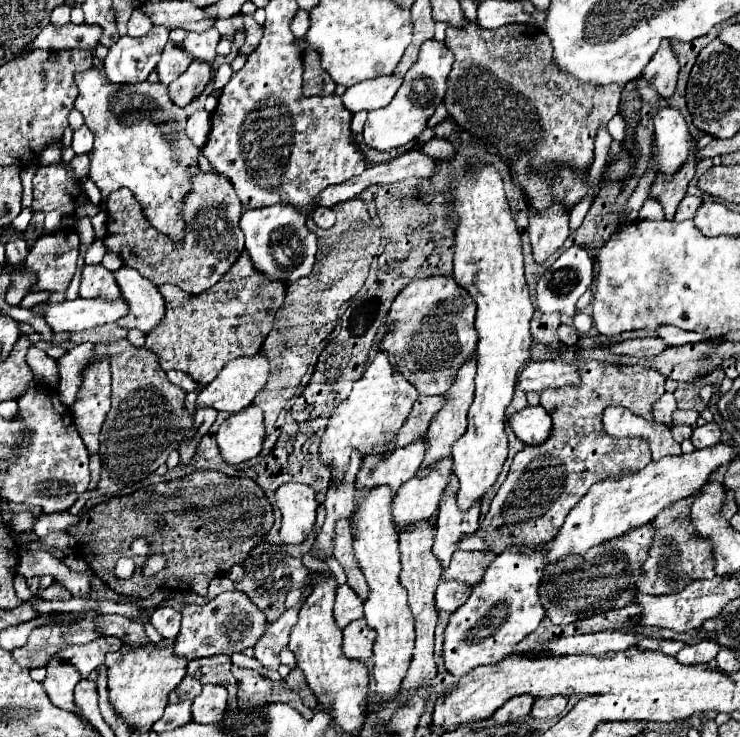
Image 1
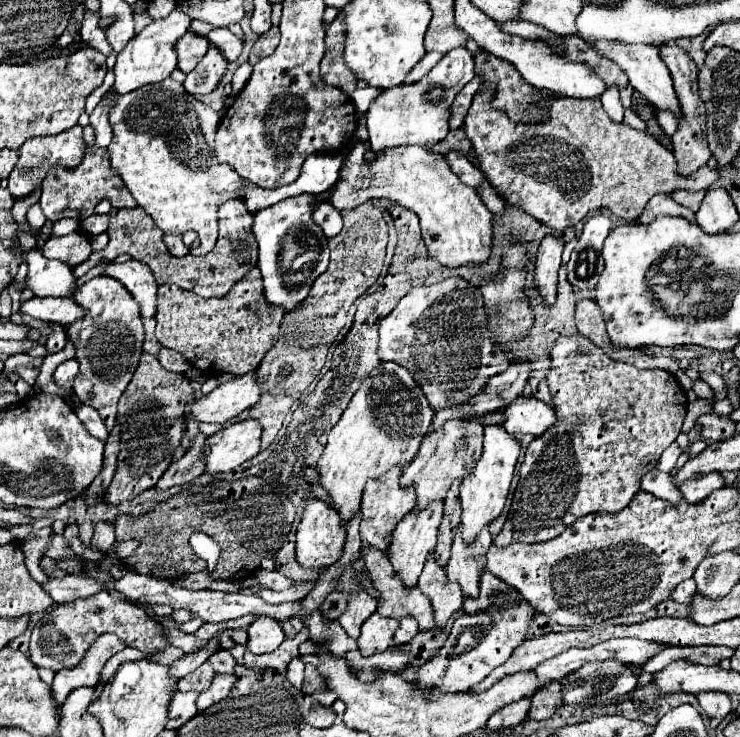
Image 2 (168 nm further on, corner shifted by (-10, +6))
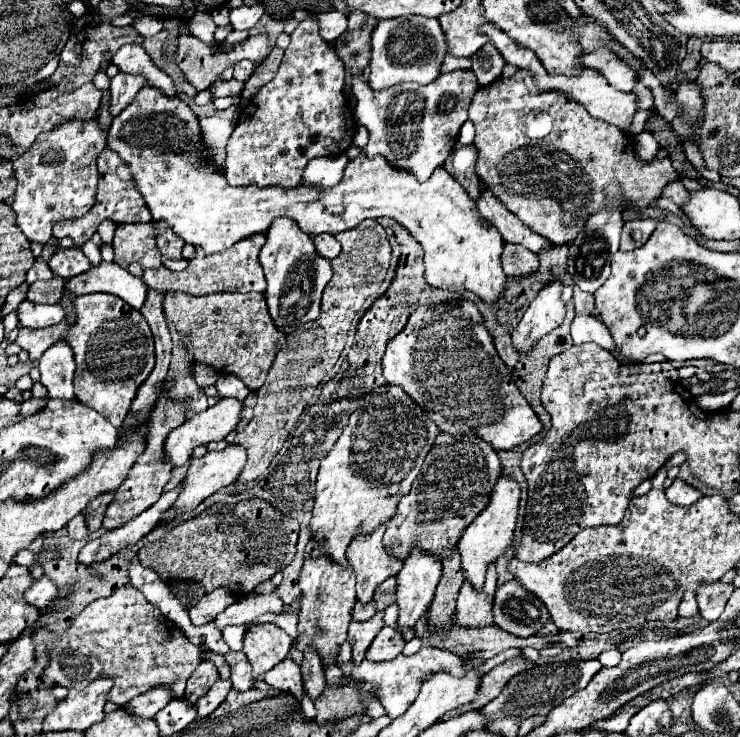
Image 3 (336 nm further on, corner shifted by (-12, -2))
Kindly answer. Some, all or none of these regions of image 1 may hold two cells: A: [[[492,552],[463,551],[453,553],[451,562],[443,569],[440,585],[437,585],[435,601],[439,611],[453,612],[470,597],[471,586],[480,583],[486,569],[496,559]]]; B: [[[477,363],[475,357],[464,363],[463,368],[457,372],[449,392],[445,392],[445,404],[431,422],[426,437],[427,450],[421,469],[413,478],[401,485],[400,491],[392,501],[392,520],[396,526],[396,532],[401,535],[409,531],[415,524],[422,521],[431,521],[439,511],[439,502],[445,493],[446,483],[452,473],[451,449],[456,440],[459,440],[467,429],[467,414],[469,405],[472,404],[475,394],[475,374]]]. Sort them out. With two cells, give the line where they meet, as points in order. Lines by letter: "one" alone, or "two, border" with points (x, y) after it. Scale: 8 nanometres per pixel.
A: two, border (442, 580), (457, 579), (471, 585)
B: two, border (450, 457), (439, 459), (425, 470), (421, 470)

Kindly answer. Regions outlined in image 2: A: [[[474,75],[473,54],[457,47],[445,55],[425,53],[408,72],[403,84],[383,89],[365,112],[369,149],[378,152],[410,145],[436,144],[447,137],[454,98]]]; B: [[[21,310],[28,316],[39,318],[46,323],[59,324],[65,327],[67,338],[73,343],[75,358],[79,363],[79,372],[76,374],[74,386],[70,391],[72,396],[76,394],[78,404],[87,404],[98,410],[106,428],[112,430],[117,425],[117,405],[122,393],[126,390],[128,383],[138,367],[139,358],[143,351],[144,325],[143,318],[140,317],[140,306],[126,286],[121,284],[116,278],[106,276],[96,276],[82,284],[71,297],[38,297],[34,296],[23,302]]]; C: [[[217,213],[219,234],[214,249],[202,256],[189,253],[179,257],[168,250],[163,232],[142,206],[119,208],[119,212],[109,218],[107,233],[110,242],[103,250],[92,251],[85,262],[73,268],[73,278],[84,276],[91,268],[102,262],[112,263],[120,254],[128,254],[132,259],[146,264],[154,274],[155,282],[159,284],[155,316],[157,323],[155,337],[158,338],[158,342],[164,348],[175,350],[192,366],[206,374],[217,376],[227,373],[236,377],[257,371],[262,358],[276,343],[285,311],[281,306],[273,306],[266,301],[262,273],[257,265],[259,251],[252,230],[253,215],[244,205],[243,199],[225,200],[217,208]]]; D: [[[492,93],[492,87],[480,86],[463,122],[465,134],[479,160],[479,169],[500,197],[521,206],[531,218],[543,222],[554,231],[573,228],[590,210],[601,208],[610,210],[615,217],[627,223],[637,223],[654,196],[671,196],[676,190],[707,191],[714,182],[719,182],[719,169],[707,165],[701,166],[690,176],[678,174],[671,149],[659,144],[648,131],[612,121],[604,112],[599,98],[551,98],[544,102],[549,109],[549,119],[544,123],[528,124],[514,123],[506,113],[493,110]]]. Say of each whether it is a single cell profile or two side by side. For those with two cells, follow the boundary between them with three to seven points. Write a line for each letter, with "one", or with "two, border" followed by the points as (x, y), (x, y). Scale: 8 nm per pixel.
A: two, border (443, 55), (422, 77), (411, 83), (403, 83)
B: two, border (72, 296), (84, 308), (86, 315), (65, 327)
C: two, border (257, 265), (254, 265), (221, 296), (202, 297), (175, 283), (162, 283), (159, 285)
D: one

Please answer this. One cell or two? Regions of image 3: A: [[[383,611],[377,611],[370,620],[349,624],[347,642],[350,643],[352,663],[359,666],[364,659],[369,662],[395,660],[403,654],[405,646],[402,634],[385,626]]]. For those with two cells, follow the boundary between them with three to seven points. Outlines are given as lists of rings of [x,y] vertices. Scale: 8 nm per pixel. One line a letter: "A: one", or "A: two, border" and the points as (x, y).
A: two, border (384, 625), (367, 647), (364, 655), (365, 658)

